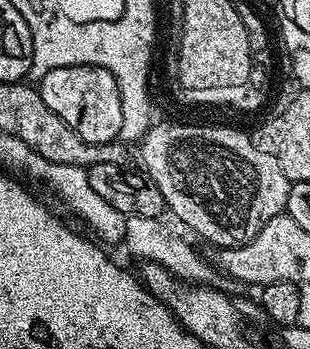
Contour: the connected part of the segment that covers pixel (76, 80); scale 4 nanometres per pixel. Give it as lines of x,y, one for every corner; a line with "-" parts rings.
103,66
52,68
52,72
40,79
36,89
40,92
44,104
48,104
48,108
52,108
52,112
56,112
56,116
60,116
60,120
64,120
64,124
72,128
72,132
84,136
84,140
100,144
113,142
121,135
120,88
116,84
116,76

